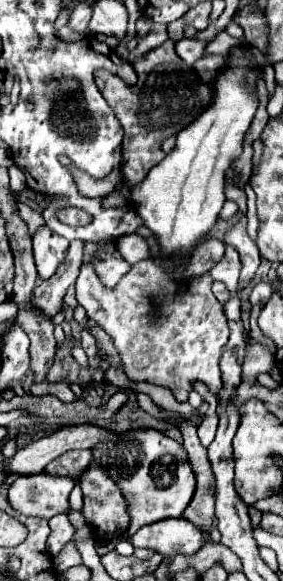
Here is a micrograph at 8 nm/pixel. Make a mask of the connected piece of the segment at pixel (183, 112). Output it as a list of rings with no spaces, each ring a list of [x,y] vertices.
[[[166,40],[164,44],[160,44],[158,48],[142,54],[136,62],[134,62],[134,70],[138,74],[138,82],[134,86],[126,86],[118,76],[110,74],[108,70],[96,70],[96,84],[102,92],[102,96],[106,98],[106,102],[114,108],[122,128],[124,128],[124,140],[122,140],[122,162],[120,162],[120,170],[122,170],[122,184],[118,190],[110,192],[108,196],[102,198],[102,206],[104,208],[124,208],[130,202],[130,192],[132,188],[142,182],[148,174],[148,170],[152,166],[156,166],[160,162],[160,158],[164,158],[164,152],[160,148],[160,142],[166,136],[178,134],[184,126],[188,126],[198,114],[204,112],[204,108],[208,108],[210,100],[212,100],[212,86],[204,84],[196,78],[196,72],[192,66],[186,66],[174,52],[174,40]]]

